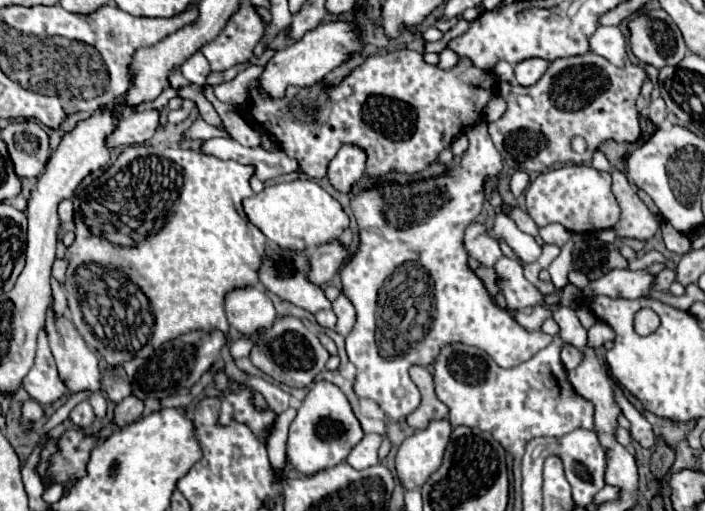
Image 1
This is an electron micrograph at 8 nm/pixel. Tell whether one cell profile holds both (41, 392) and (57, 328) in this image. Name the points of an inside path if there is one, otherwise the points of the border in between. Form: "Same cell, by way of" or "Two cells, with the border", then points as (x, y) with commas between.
Two cells, with the border (45, 329), (49, 340), (49, 347), (52, 351), (58, 369), (59, 377), (62, 379), (62, 382), (66, 384), (68, 390), (71, 393)

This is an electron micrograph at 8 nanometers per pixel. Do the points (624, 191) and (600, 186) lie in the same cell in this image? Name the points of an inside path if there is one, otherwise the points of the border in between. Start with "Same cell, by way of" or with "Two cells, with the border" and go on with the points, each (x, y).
Two cells, with the border (611, 173), (612, 194), (616, 197), (621, 210), (620, 219), (613, 229)

